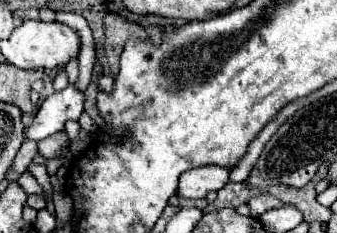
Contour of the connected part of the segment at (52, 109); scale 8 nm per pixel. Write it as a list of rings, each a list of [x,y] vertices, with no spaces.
[[[76,85],[52,93],[40,105],[34,123],[26,129],[26,139],[46,139],[64,129],[66,121],[78,121],[84,111],[84,93]]]

